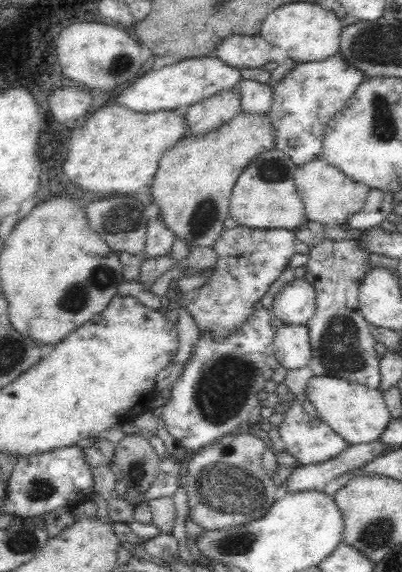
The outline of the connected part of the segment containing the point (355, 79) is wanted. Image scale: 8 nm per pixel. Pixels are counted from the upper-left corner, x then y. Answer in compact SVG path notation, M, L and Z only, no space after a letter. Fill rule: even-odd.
M341 55L323 61L298 63L287 72L277 85L273 85L272 105L268 111L275 133L275 149L287 154L299 167L315 161L321 155L324 130L328 120L353 96L357 86L367 80L364 72L349 65ZM291 138L299 140L299 146L288 144Z

